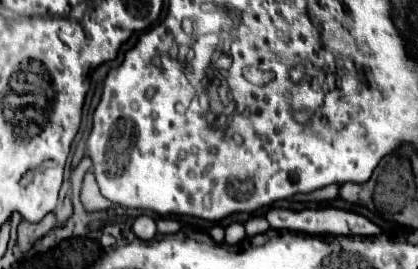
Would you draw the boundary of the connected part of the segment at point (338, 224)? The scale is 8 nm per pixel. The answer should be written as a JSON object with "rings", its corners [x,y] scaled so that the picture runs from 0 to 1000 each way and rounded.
{"rings":[[[653,773],[634,796],[648,848],[725,870],[797,877],[902,877],[916,855],[854,788],[811,773],[730,773],[720,788]]]}

